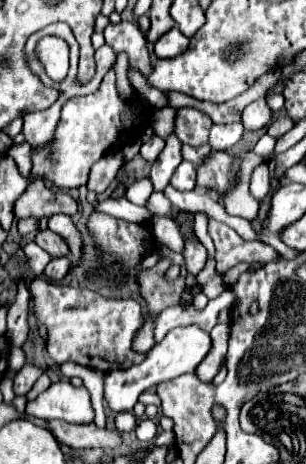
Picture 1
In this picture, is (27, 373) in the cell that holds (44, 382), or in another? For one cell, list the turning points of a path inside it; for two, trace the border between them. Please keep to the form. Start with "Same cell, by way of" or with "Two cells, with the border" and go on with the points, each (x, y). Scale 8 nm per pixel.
Two cells, with the border (26, 396), (32, 390), (32, 387), (36, 384), (36, 381), (38, 381), (38, 379), (43, 375), (43, 373)

